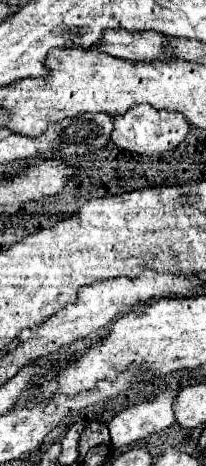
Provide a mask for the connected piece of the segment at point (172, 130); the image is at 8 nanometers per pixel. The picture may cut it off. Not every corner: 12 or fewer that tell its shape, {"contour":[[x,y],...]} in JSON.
{"contour":[[137,105],[115,117],[123,151],[163,155],[189,135],[185,115]]}

